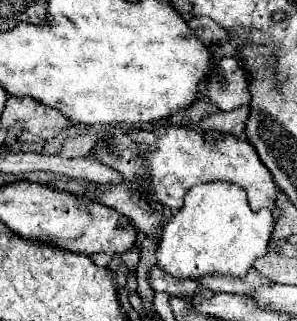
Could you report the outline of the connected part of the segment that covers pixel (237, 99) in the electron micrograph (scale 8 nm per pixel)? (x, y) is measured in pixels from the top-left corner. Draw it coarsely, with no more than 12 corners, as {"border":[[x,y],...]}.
{"border":[[240,55],[222,57],[224,83],[208,87],[210,101],[232,111],[250,101]]}

